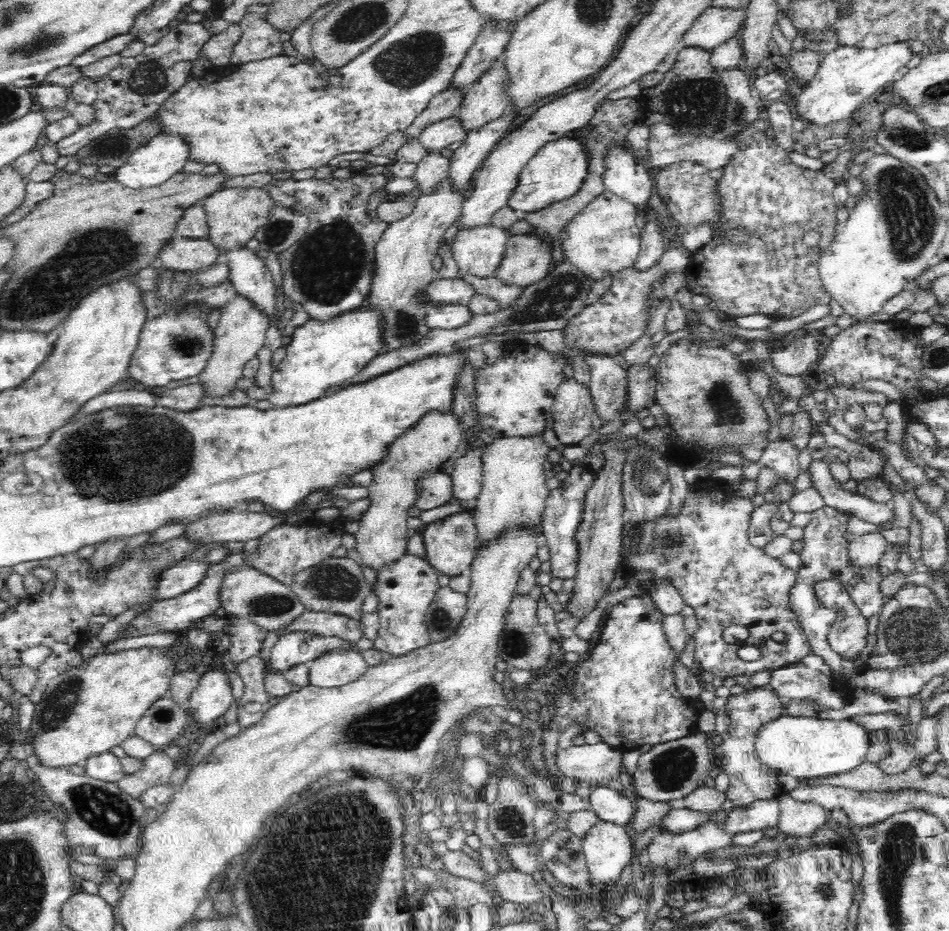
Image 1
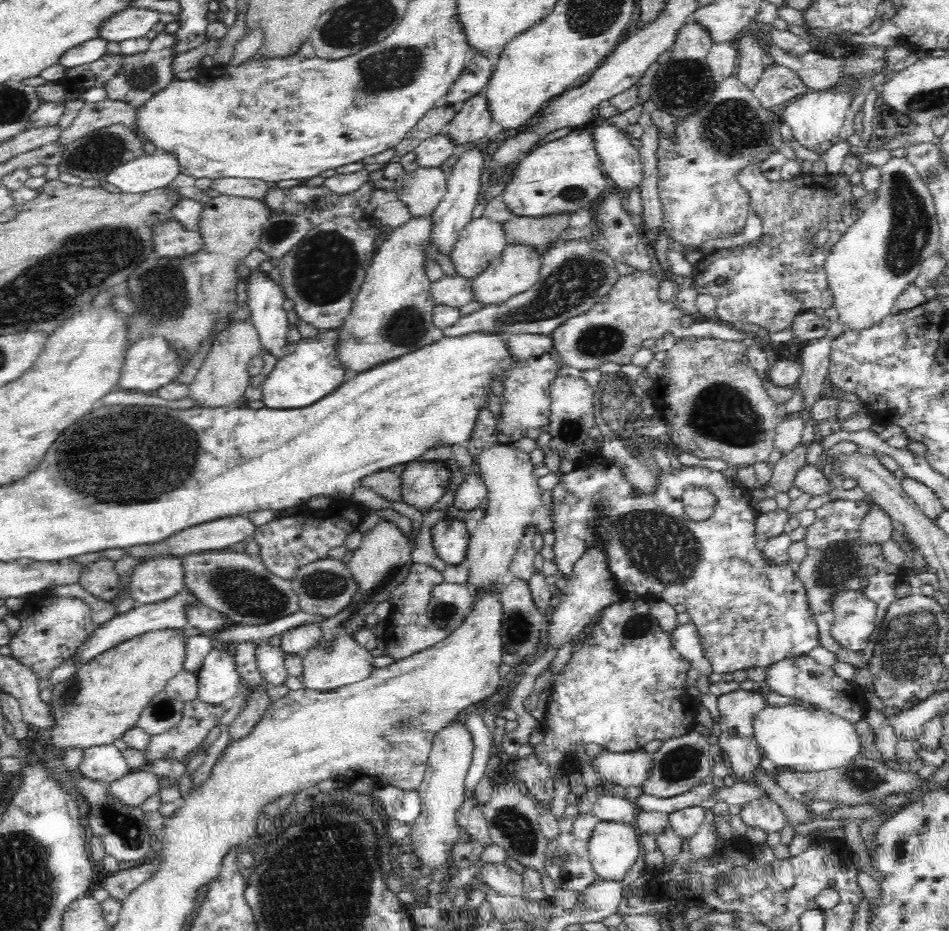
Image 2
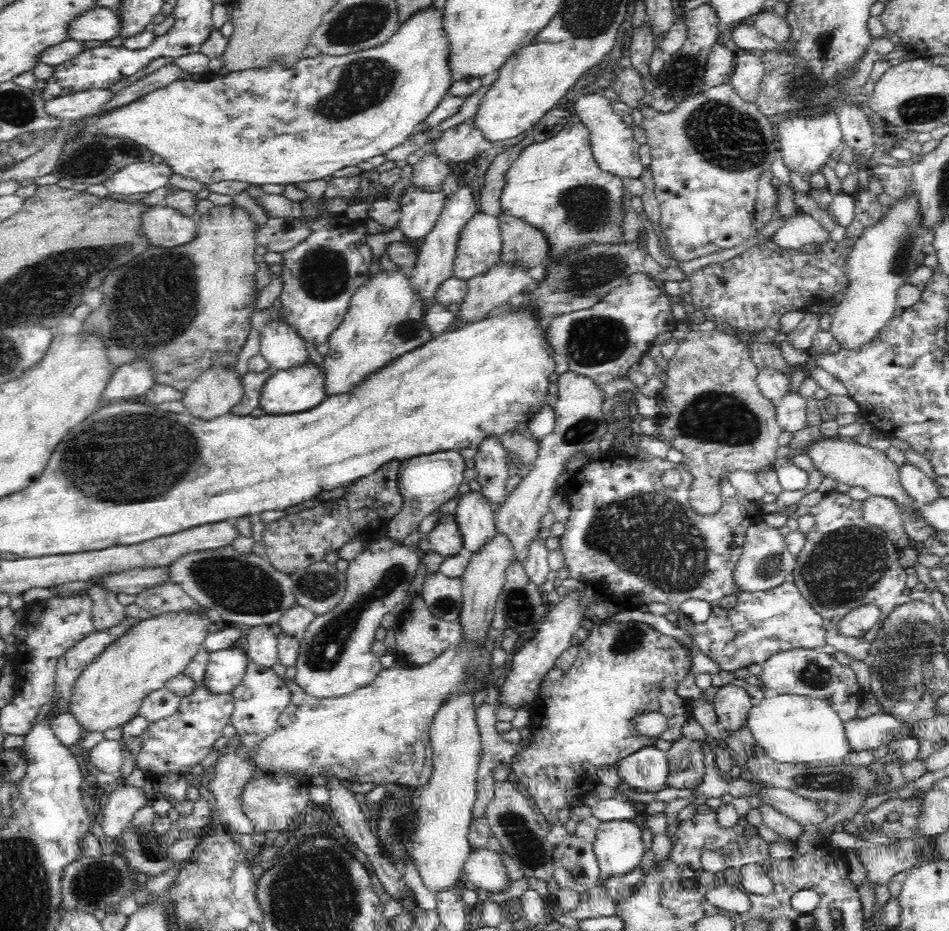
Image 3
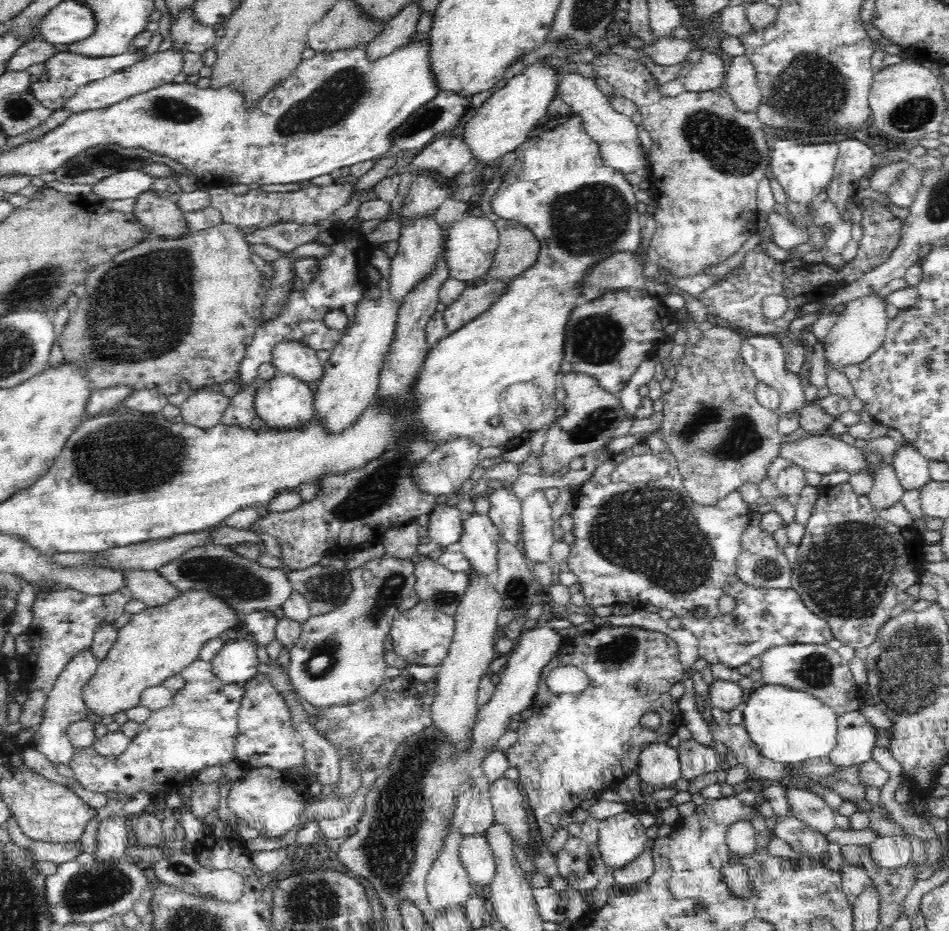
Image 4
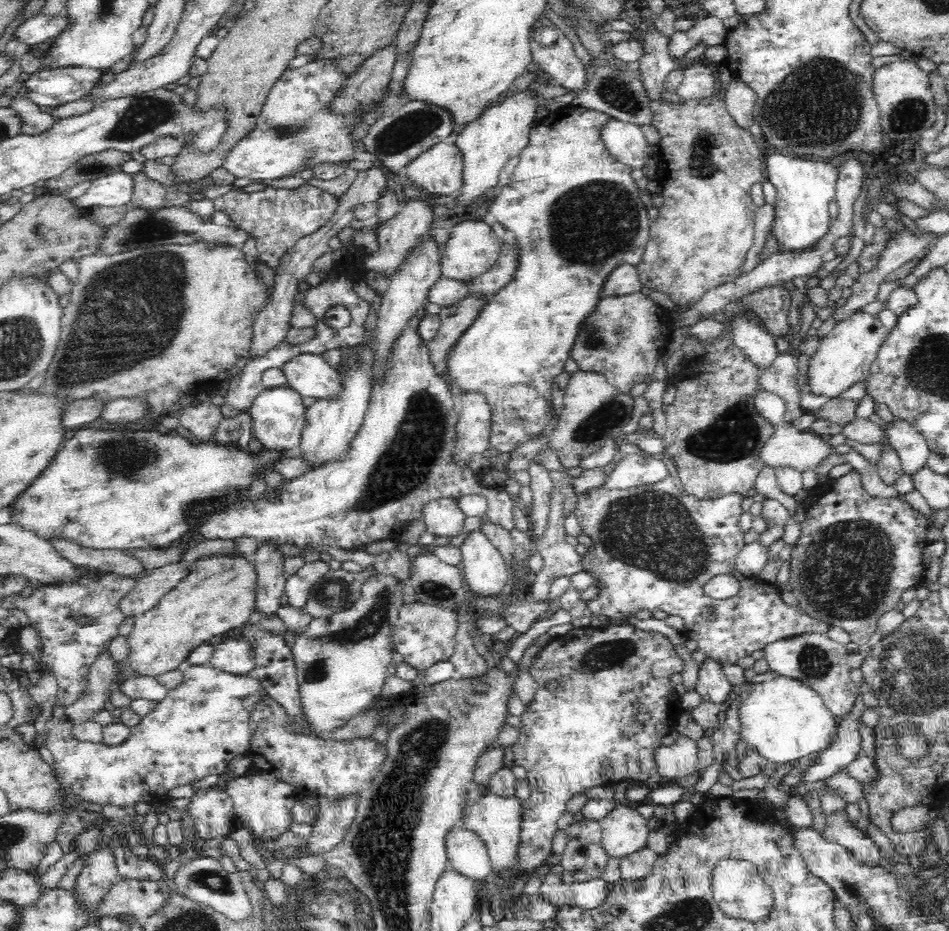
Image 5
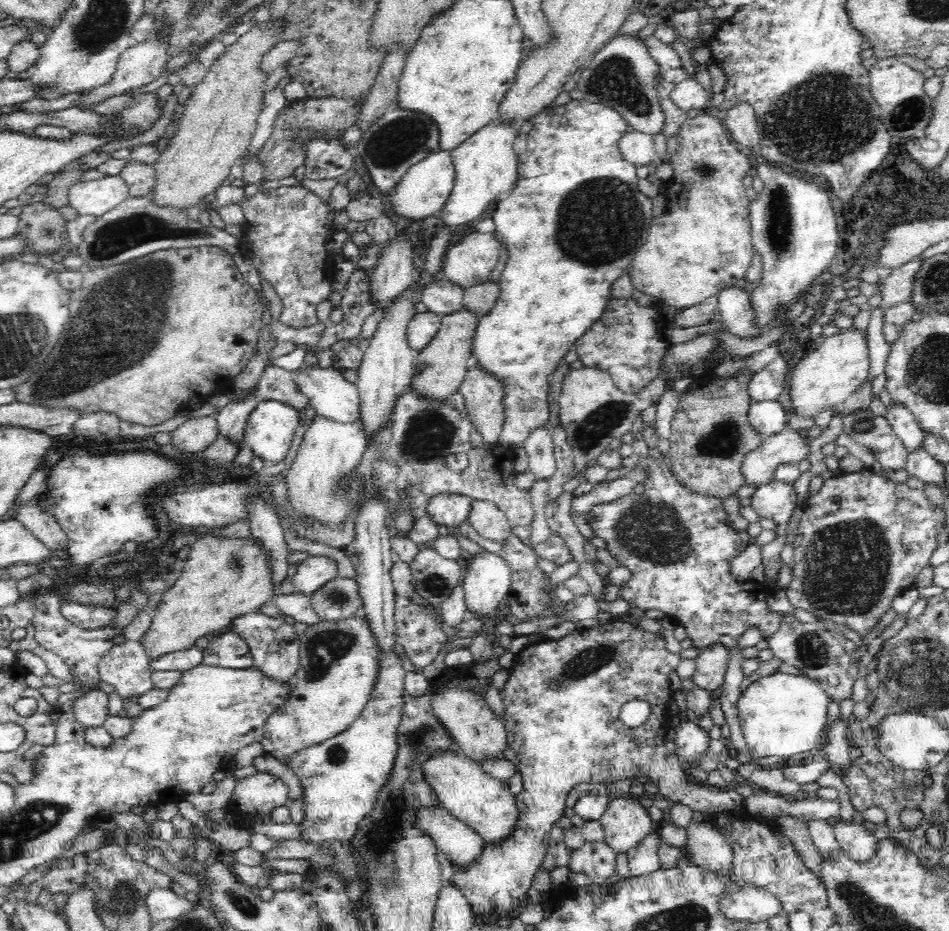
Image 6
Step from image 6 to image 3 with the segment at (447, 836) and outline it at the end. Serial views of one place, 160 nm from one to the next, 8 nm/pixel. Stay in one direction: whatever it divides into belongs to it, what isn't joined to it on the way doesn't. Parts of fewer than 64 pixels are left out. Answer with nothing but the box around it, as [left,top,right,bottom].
[461,848,511,893]

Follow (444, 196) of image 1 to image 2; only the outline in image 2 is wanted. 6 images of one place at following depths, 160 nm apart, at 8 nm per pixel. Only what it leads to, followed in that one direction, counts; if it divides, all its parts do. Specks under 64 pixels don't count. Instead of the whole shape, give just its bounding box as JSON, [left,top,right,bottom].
[339,213,443,373]

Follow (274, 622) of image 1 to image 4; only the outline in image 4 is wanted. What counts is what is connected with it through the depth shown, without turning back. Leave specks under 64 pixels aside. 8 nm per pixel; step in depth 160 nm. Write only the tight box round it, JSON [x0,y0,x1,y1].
[157,544,293,619]

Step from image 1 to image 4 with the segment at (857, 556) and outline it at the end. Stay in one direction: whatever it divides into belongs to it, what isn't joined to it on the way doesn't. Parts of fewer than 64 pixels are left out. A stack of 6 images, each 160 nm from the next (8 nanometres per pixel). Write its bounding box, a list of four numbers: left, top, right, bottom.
[867,465,905,512]

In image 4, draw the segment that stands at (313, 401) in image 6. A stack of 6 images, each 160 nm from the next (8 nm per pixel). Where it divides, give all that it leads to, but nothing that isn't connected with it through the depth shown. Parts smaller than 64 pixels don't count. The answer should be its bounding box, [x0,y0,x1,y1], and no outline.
[271,340,323,383]

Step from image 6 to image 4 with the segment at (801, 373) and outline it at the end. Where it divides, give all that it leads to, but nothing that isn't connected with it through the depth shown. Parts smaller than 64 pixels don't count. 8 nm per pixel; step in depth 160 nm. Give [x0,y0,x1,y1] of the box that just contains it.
[823,291,889,372]

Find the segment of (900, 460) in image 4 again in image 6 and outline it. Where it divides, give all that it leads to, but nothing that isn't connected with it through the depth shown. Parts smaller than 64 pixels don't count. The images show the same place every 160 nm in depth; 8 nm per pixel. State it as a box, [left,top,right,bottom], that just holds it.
[885,403,926,455]

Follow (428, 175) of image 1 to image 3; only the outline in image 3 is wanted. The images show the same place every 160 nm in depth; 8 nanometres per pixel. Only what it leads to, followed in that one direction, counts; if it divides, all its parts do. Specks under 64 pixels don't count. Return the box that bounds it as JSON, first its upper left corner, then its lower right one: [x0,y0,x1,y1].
[397,182,446,243]

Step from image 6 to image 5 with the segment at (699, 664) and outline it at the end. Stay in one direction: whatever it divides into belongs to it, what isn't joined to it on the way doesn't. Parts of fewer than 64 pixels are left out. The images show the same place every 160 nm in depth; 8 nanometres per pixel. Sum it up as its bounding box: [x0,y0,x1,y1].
[695,658,732,707]

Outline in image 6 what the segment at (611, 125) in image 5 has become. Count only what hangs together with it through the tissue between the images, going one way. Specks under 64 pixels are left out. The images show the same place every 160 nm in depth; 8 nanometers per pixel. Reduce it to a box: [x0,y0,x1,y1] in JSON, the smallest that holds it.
[617,130,658,166]

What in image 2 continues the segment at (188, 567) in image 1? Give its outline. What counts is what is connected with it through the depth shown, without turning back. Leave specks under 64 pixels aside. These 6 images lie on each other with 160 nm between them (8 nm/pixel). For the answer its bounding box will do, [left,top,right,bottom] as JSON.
[128,556,187,604]

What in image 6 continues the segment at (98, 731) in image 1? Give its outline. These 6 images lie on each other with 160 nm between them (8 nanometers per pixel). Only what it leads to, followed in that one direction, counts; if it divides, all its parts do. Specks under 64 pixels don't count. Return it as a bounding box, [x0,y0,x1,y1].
[139,533,274,661]

